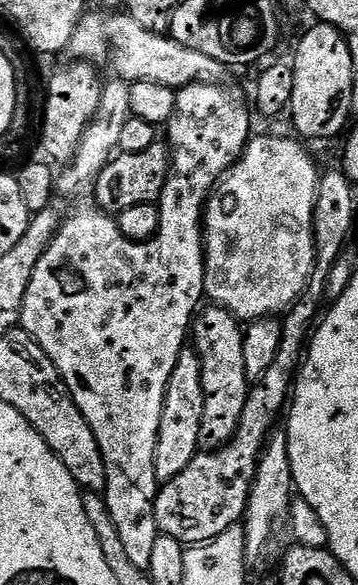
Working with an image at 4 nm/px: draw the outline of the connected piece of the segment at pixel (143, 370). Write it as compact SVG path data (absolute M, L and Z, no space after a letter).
M198 82L189 84L186 88L176 89L175 110L171 114L167 125L167 131L169 131L167 143L171 163L167 174L167 182L161 191L159 201L161 213L159 214L157 233L150 240L140 242L129 240L121 234L121 228L118 226L116 219L110 213L103 212L96 206L90 207L91 209L83 209L78 216L73 216L70 220L68 217L58 228L57 236L43 254L43 258L39 258L39 266L35 266L35 274L31 274L31 282L27 286L27 294L23 298L23 306L21 307L20 331L26 332L45 351L47 358L51 358L51 362L59 370L59 374L63 378L63 382L67 386L75 406L79 406L83 418L87 418L87 422L99 442L99 450L103 454L103 462L107 470L107 482L103 493L107 502L107 510L111 510L111 518L115 522L115 527L119 530L119 539L123 542L127 558L131 558L131 562L135 562L137 568L148 569L151 554L155 550L155 542L159 535L157 523L155 522L155 498L159 487L159 481L155 474L155 450L157 449L157 439L159 438L159 422L163 418L167 386L171 382L175 362L179 362L179 354L187 346L187 337L190 335L191 325L194 323L195 313L198 311L197 303L203 300L205 296L205 245L201 242L197 242L194 248L189 245L189 228L197 233L202 231L205 222L205 203L209 201L209 196L213 193L213 189L217 187L217 183L225 177L225 171L241 159L241 155L245 153L245 148L251 139L249 112L245 109L244 102L235 93L228 92L227 89L221 87L225 86L217 82L211 84Z

